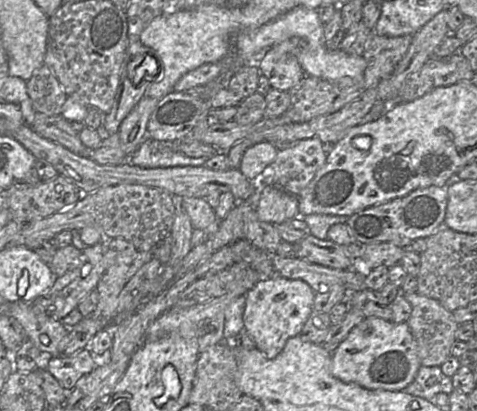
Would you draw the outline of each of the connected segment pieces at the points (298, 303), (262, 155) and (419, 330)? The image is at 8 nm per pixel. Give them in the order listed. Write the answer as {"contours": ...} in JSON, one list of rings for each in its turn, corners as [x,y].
{"contours":[[[[279,275],[260,279],[246,293],[244,328],[255,342],[256,348],[267,358],[275,358],[283,350],[289,338],[301,333],[313,311],[315,293],[303,280],[288,279]]],[[[268,141],[255,143],[245,150],[238,169],[258,185],[263,179],[263,171],[274,161],[277,153],[278,149]]],[[[400,289],[400,295],[411,304],[412,311],[405,322],[417,343],[417,355],[421,365],[440,367],[450,356],[452,344],[455,342],[455,332],[459,326],[452,312],[446,310],[438,301],[413,293],[405,294]]]]}

